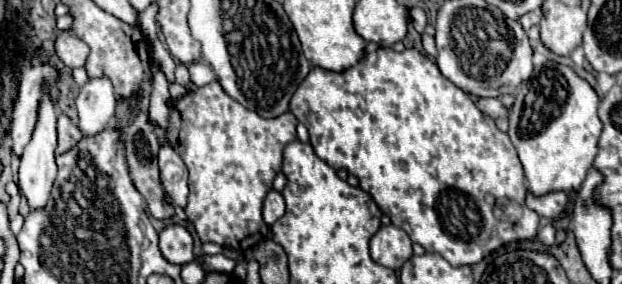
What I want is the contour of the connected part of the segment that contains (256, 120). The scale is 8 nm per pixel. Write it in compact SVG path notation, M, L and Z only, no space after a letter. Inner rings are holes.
M213 81L197 91L189 91L175 103L181 115L179 133L171 137L175 151L189 169L187 219L195 225L203 243L217 243L235 251L245 251L269 235L263 221L263 199L283 165L283 149L297 137L297 119L283 113L265 119L229 97Z

